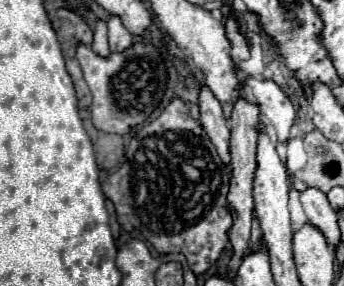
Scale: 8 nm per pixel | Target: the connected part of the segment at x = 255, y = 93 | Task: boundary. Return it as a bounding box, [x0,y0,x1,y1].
[245,77,295,143]

